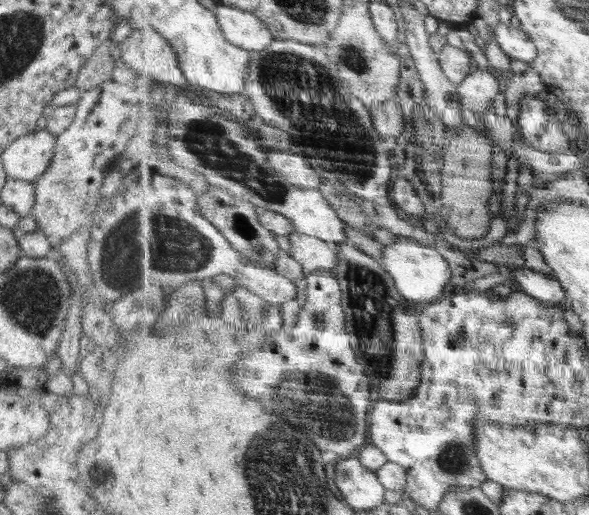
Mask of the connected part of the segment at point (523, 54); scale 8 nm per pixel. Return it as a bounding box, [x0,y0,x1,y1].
[494,22,539,64]

